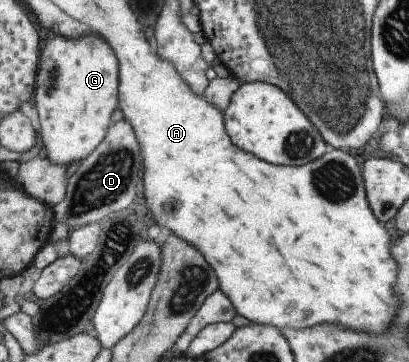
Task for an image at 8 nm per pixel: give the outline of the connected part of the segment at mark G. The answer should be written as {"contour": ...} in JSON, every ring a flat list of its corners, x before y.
{"contour":[[85,36,79,40,53,38,47,46,42,42,31,102,38,114,39,136,48,162,67,167,71,162,82,161,103,140,111,125,111,112,117,104,117,62,113,52,97,36]]}

